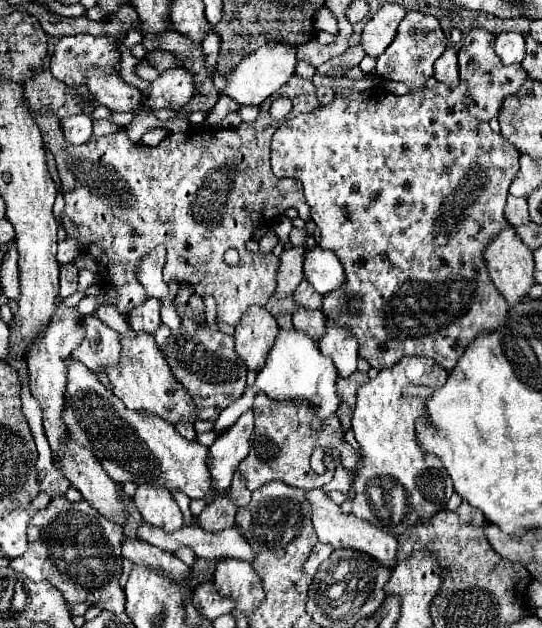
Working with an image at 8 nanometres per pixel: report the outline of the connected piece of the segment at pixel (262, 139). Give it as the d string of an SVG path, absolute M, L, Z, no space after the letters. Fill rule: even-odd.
M294 74L286 86L282 86L276 94L266 98L260 106L260 116L254 122L242 122L238 128L214 128L204 132L176 132L166 136L158 146L144 146L142 142L132 142L126 132L100 136L96 142L86 142L80 146L68 144L60 118L50 110L44 108L38 116L34 116L42 140L46 148L56 158L56 168L60 176L62 194L66 194L66 206L62 212L62 226L70 238L76 238L80 248L92 254L100 264L100 276L106 284L118 288L118 312L126 316L132 308L146 300L144 288L138 284L134 274L134 264L148 254L158 244L164 244L168 250L166 264L164 264L164 282L176 280L178 284L186 284L194 290L194 294L214 296L218 304L218 320L230 326L236 326L242 312L252 306L264 306L266 300L276 290L276 270L278 258L270 256L254 256L246 250L244 242L252 238L254 226L261 222L270 222L273 218L282 216L288 208L296 208L302 220L310 220L310 206L302 194L302 184L298 180L278 180L270 170L270 142L272 134L278 130L280 122L270 116L270 104L278 98L286 96L292 100L292 110L288 118L294 118L302 112L312 112L318 108L316 88L310 78L302 78ZM228 248L236 248L240 252L240 262L236 266L228 266L224 262L224 254Z

